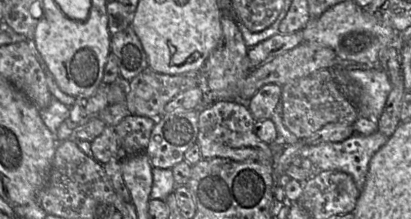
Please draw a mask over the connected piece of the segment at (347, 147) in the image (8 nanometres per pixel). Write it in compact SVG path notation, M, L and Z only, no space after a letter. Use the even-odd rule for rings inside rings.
M379 130L370 135L354 132L342 142L303 146L300 157L309 159L317 171L341 171L349 174L361 191L372 156L388 139Z

